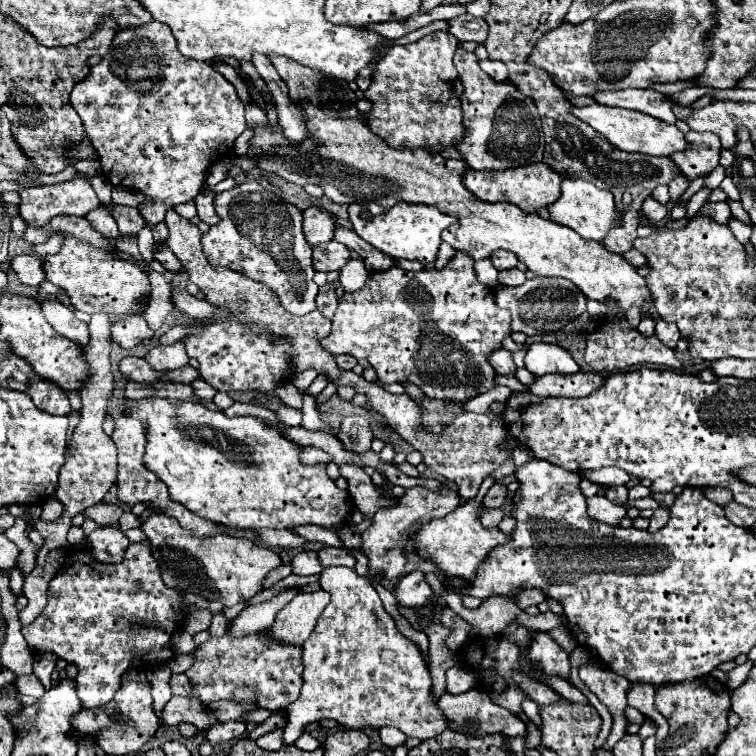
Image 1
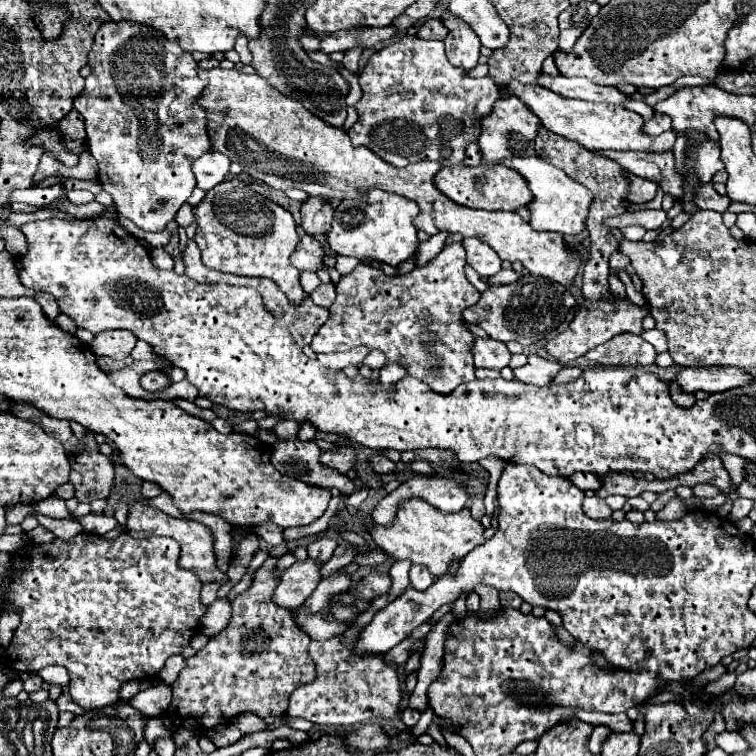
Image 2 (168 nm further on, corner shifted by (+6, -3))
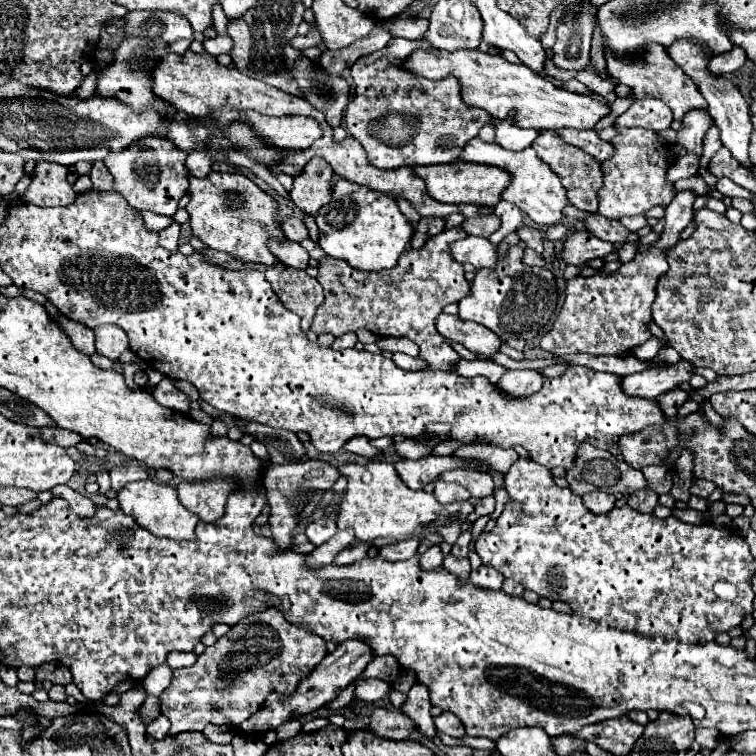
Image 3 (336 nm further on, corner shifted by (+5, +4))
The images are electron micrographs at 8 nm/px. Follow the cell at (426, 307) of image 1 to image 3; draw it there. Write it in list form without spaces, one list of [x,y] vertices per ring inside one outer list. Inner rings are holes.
[[[460,226],[452,228],[452,230],[444,230],[438,236],[430,238],[424,248],[420,250],[404,250],[398,264],[390,270],[382,270],[382,272],[362,272],[358,268],[352,268],[350,264],[346,264],[346,260],[336,260],[336,258],[322,258],[320,260],[320,268],[318,268],[318,282],[324,288],[324,304],[322,308],[318,308],[314,322],[312,322],[312,330],[320,336],[320,334],[334,334],[336,338],[346,334],[346,332],[356,332],[360,328],[366,328],[380,337],[408,338],[412,340],[418,348],[420,354],[418,358],[422,358],[430,370],[444,370],[444,372],[454,372],[456,364],[460,362],[460,354],[452,348],[452,344],[434,328],[434,320],[438,318],[438,314],[442,314],[446,304],[452,302],[460,302],[462,298],[466,298],[470,294],[470,282],[464,278],[464,268],[462,264],[458,264],[452,256],[450,256],[450,244],[454,240],[462,239],[466,236],[464,230],[460,230]]]

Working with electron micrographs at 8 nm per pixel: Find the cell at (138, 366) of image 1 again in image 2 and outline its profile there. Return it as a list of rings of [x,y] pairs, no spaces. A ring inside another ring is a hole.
[[[157,371],[145,373],[145,375],[141,377],[141,387],[147,389],[147,391],[161,391],[161,389],[165,389],[167,385],[169,385],[167,377],[165,377],[163,373],[157,373]]]

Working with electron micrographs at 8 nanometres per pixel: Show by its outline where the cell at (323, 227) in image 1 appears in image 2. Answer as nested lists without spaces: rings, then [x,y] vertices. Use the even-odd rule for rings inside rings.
[[[307,197],[301,205],[303,229],[309,235],[325,235],[333,219],[333,207],[327,197]]]

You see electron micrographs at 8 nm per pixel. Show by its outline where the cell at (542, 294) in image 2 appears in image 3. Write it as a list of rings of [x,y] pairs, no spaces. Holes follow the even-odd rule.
[[[512,246],[504,258],[500,258],[494,270],[478,270],[472,282],[472,294],[458,302],[458,316],[464,320],[474,320],[492,332],[496,332],[504,342],[508,338],[532,340],[554,316],[558,302],[556,278],[546,268],[530,268],[520,262],[522,248]]]

